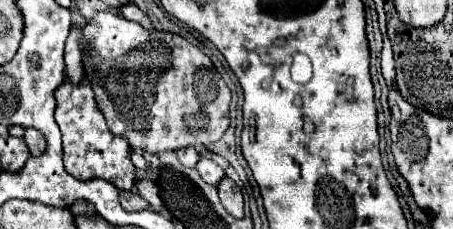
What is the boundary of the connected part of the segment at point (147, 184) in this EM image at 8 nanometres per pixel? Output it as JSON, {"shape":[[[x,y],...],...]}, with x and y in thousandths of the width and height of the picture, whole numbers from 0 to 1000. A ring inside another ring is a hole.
{"shape":[[[311,782],[302,799],[302,834],[333,895],[338,921],[355,921],[360,913],[360,886],[355,886],[355,860],[351,860],[351,825],[347,825],[347,808],[333,782]]]}

